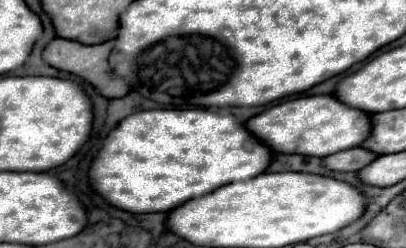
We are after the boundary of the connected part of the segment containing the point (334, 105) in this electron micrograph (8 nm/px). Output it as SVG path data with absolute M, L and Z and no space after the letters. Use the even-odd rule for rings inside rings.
M333 94L301 96L271 106L265 112L253 116L251 120L247 120L247 128L275 152L325 158L339 150L361 146L363 140L367 140L367 136L371 134L371 114L347 106Z

